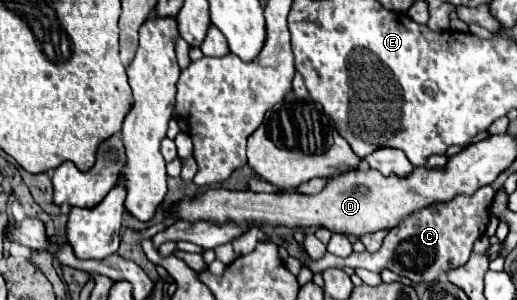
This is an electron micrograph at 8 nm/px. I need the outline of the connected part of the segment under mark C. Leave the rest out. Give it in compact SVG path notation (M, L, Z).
M482 186L472 196L456 196L450 202L434 204L420 212L410 214L410 218L404 218L400 224L396 224L388 232L382 248L376 254L366 252L366 250L352 252L346 258L326 254L318 262L308 260L308 266L312 272L320 272L326 268L344 268L344 266L366 268L372 272L390 268L398 276L406 276L418 284L430 284L430 282L442 280L450 268L458 268L468 262L474 242L486 232L486 226L490 220L492 198L494 198L494 190L490 186Z

